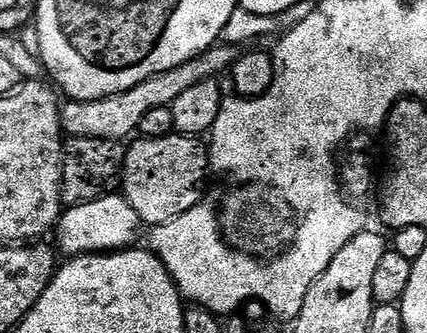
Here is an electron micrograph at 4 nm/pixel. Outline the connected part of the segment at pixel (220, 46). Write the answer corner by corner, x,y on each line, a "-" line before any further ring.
220,42
199,56
190,58
190,62
182,62
182,66
174,66
174,70
166,70
162,74
154,74
146,78
146,82
138,82
125,92
119,92
97,100
68,100
60,110
61,129
69,137
90,136
103,140
123,141
124,136
131,137
139,129
142,117
155,108
167,108
174,98
179,98
190,86
198,86
198,82
219,77
219,72
227,73
242,52
235,43

